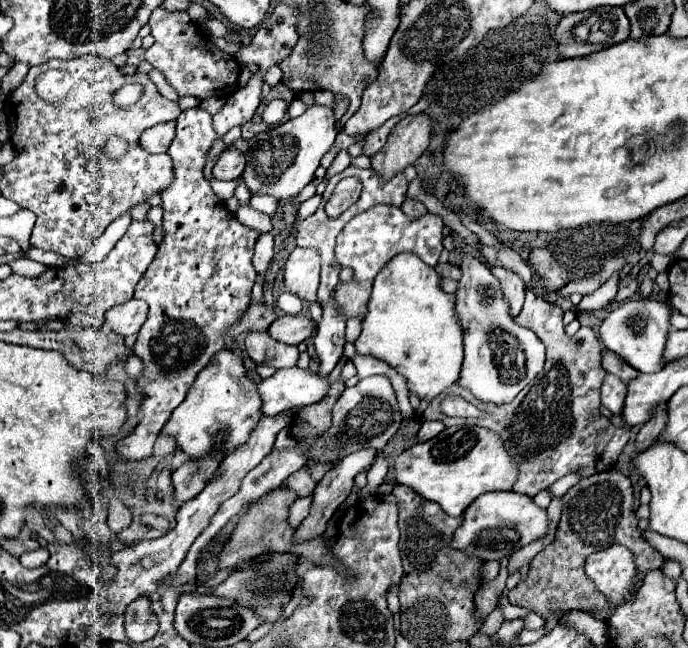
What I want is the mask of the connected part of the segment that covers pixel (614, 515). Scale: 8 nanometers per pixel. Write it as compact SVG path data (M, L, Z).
M613 470L581 478L563 496L563 514L555 542L549 544L531 560L527 578L507 592L509 602L535 610L545 618L553 610L583 610L599 620L609 620L615 606L609 600L605 600L605 594L601 594L595 588L591 578L585 574L583 564L589 554L605 546L621 544L633 552L637 564L637 576L645 576L649 570L661 568L665 558L641 538L637 522L639 520L633 510L633 490L625 474Z

